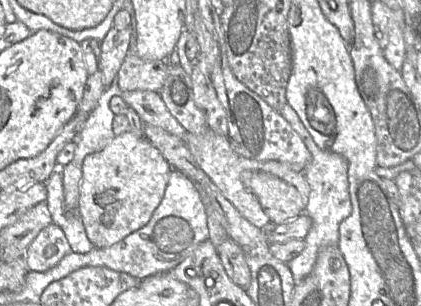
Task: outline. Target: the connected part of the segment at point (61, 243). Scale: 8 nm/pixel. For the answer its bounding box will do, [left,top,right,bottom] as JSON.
[25,223,71,272]

